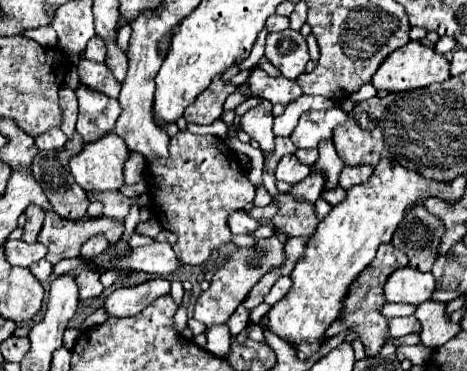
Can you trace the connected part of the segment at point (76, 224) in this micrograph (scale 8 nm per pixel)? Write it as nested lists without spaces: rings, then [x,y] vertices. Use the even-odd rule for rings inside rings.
[[[47,212],[37,242],[47,246],[45,258],[51,264],[57,264],[59,260],[75,258],[79,254],[81,244],[85,244],[89,238],[97,234],[103,234],[109,240],[109,244],[115,244],[123,234],[123,222],[109,220],[105,216],[97,220],[93,218],[67,220],[61,218],[57,212]]]

